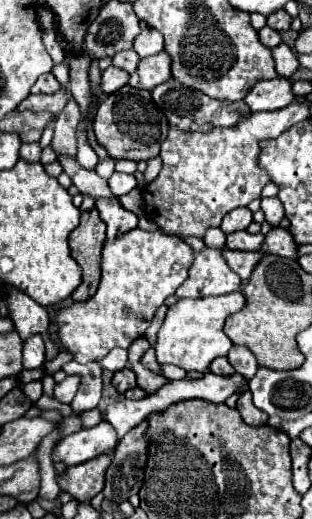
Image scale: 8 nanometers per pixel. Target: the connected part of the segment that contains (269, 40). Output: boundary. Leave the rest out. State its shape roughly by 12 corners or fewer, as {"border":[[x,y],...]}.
{"border":[[269,26],[259,30],[267,48],[281,44],[281,34]]}

